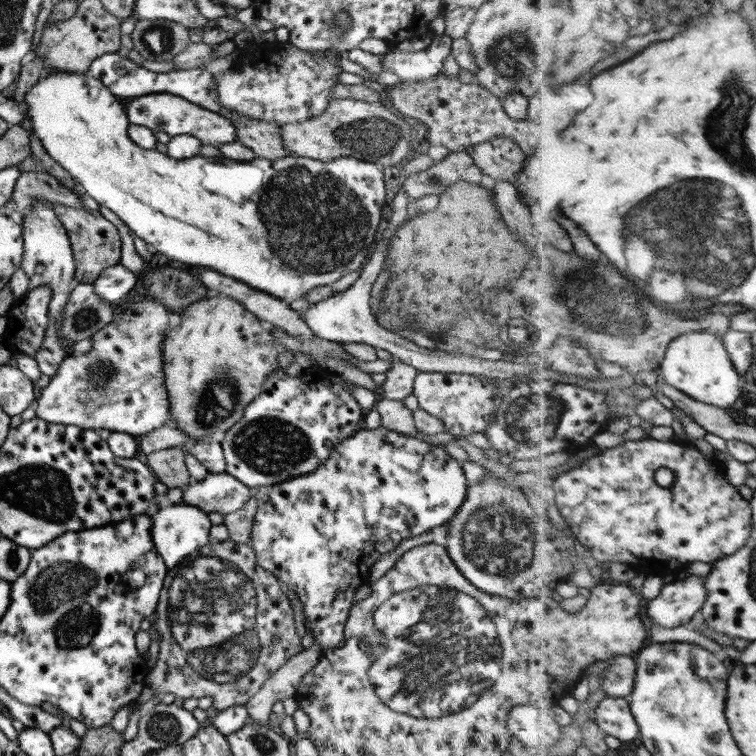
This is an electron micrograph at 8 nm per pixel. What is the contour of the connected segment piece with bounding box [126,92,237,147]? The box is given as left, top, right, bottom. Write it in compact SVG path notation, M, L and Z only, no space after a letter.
M164 92L138 96L138 99L134 97L126 111L130 124L146 126L154 132L165 132L171 137L191 135L200 143L215 147L232 144L237 140L236 127L228 119L178 95Z

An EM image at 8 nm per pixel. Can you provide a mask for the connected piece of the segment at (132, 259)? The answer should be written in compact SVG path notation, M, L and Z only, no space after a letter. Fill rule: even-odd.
M104 205L99 206L99 212L104 217L113 223L118 229L118 235L120 235L121 250L120 250L120 264L126 269L132 271L132 273L139 275L144 268L143 258L136 251L133 234L129 227L122 222L119 216L116 216L112 210L106 208Z

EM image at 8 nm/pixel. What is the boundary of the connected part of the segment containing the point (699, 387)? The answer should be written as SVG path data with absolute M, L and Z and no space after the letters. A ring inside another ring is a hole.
M692 331L679 336L670 345L660 370L660 377L664 382L686 392L686 395L696 400L718 408L731 410L734 404L745 398L745 391L740 386L743 375L733 361L725 343L725 335L717 335L710 331Z

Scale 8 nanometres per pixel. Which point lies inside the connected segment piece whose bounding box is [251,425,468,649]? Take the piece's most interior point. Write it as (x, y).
(320, 533)

